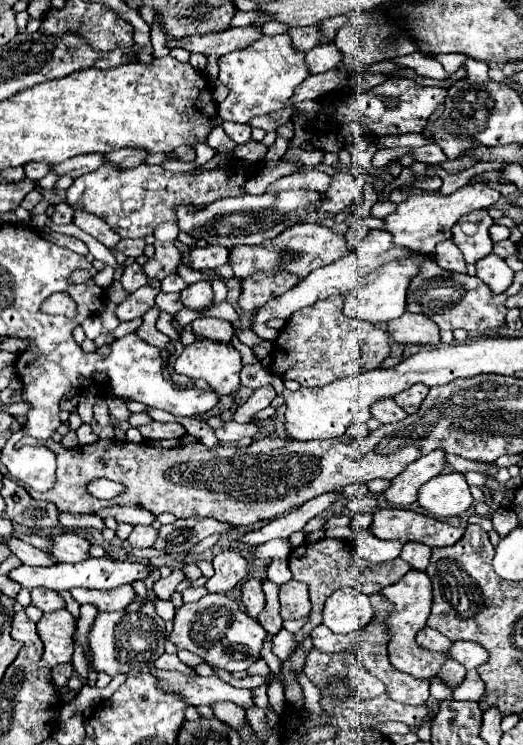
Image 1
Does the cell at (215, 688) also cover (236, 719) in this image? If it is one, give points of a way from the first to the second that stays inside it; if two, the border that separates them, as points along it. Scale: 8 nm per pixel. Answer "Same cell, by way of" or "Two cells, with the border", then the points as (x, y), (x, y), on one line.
Two cells, with the border (213, 706), (217, 703), (234, 703), (236, 704), (236, 706), (243, 708), (243, 711), (246, 711)

